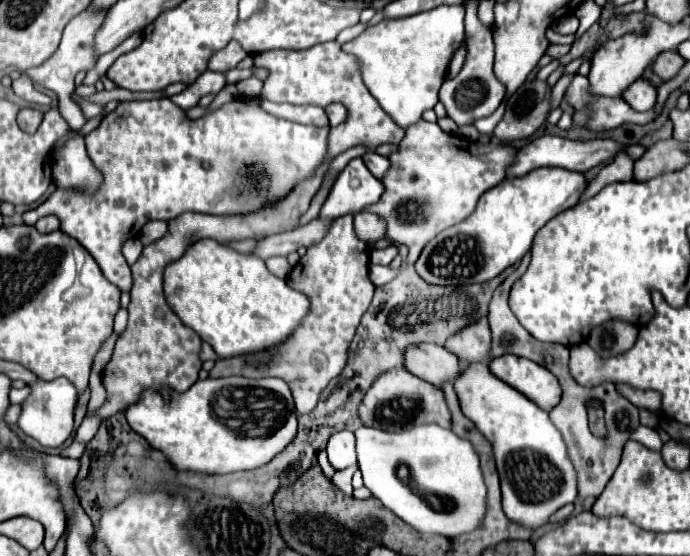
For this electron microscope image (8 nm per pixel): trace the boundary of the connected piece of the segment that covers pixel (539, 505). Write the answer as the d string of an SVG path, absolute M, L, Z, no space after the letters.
M484 362L470 364L454 382L454 390L460 398L462 412L480 428L494 448L502 484L502 508L512 522L536 530L546 524L552 512L576 500L576 468L572 466L566 442L560 430L552 424L548 412L498 380Z

